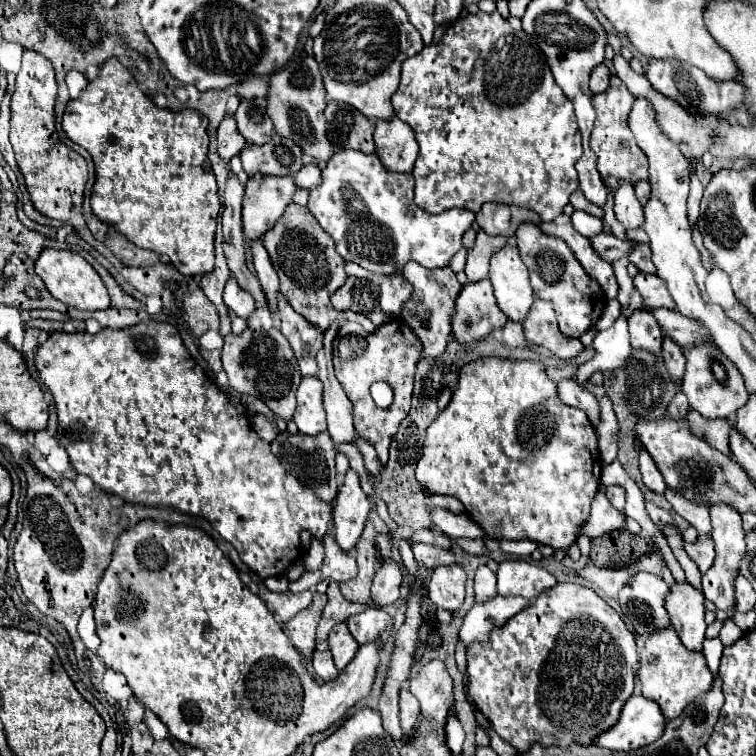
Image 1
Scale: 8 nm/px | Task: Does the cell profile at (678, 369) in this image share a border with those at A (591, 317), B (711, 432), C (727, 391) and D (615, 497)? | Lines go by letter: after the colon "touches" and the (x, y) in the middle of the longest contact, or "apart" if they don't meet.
A: apart
B: apart
C: touches (685, 367)
D: apart

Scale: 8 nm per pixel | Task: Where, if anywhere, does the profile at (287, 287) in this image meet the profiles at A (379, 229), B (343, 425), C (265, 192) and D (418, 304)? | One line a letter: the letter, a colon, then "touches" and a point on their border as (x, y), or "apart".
A: touches (326, 232)
B: touches (331, 323)
C: touches (277, 220)
D: apart

